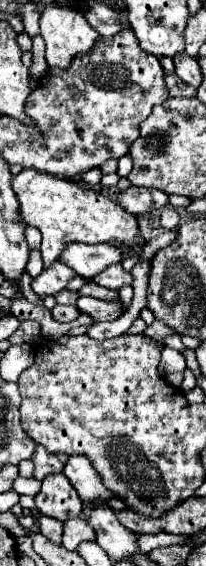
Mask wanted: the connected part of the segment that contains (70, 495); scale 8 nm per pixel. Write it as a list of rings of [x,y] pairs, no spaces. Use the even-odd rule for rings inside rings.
[[[49,475],[35,497],[35,505],[43,515],[59,521],[79,517],[83,509],[81,499],[77,499],[77,491],[69,487],[69,479],[65,479],[65,475]]]

